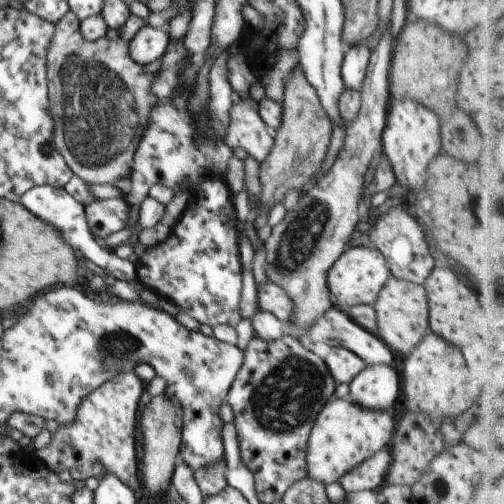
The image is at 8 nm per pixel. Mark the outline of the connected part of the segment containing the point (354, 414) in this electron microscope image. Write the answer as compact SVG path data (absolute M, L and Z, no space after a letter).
M333 397L319 411L313 423L306 456L308 476L325 486L339 483L344 474L382 448L388 447L394 428L391 411L366 409L347 397Z

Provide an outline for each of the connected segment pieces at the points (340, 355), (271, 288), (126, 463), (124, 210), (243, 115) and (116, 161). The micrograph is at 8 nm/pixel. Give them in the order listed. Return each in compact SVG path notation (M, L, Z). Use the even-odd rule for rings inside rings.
M331 347L323 362L336 384L349 384L366 366L356 354L343 347Z
M265 283L258 287L259 308L274 314L282 323L293 320L295 305L288 294L275 283Z
M133 371L117 373L110 381L87 395L79 403L75 420L59 424L58 430L51 434L48 447L35 451L34 456L56 474L68 470L76 482L111 473L140 494L134 431L136 412L144 390L146 384Z
M124 198L96 199L85 206L85 216L93 237L102 241L113 232L126 228L129 207Z
M250 96L247 100L233 97L231 123L223 142L232 150L244 149L261 166L273 148L274 133L268 130L259 116L258 102Z
M69 12L62 19L54 23L54 33L47 49L47 96L49 101L49 112L54 122L53 136L49 148L54 150L57 154L60 154L62 158L64 158L66 165L70 168L70 171L81 180L84 180L88 185L116 185L116 182L119 182L121 179L124 179L131 174L137 147L142 141L145 131L149 128L149 117L157 102L156 96L153 93L150 94L150 92L152 91L151 87L153 86L153 81L157 78L158 72L153 75L146 74L144 68L140 64L134 62L129 56L129 44L123 42L120 38L117 40L108 40L107 37L103 37L96 41L86 41L79 32L79 22L80 20L73 13Z

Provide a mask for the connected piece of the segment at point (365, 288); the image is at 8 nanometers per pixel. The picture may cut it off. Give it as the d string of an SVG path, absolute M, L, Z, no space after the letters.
M358 246L347 248L327 273L328 287L334 306L344 315L349 316L349 309L357 305L373 305L379 291L389 280L391 271L386 265L384 256L374 248Z

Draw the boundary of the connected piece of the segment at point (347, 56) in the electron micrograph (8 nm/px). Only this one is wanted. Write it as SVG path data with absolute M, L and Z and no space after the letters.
M366 44L350 45L343 54L341 65L341 78L345 88L360 91L366 77L369 62L369 49Z

